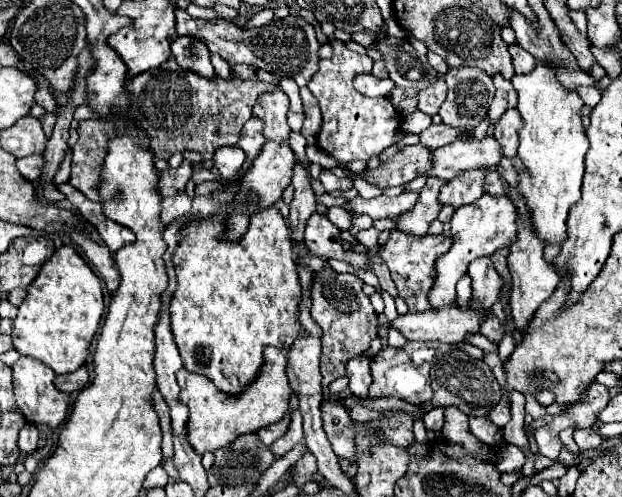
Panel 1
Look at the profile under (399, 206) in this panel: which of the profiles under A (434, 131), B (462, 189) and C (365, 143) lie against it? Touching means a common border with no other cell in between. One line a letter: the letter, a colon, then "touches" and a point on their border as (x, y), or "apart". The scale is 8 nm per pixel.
A: apart
B: apart
C: apart

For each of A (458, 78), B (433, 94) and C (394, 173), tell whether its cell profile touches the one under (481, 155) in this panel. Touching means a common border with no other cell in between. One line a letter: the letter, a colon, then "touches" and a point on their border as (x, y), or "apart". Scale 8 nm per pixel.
A: touches (465, 140)
B: apart
C: touches (430, 163)

